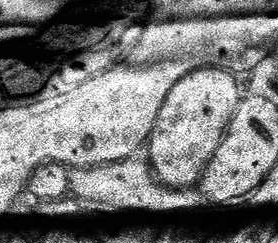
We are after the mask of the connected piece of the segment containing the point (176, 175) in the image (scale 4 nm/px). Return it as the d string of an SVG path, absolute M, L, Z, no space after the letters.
M201 68L188 78L180 78L172 94L168 94L164 106L160 106L160 114L156 118L156 126L148 141L148 162L154 173L163 183L174 188L194 188L201 181L206 164L216 154L220 142L230 130L230 123L238 109L238 103L244 99L244 91L238 85L239 77L224 68Z

